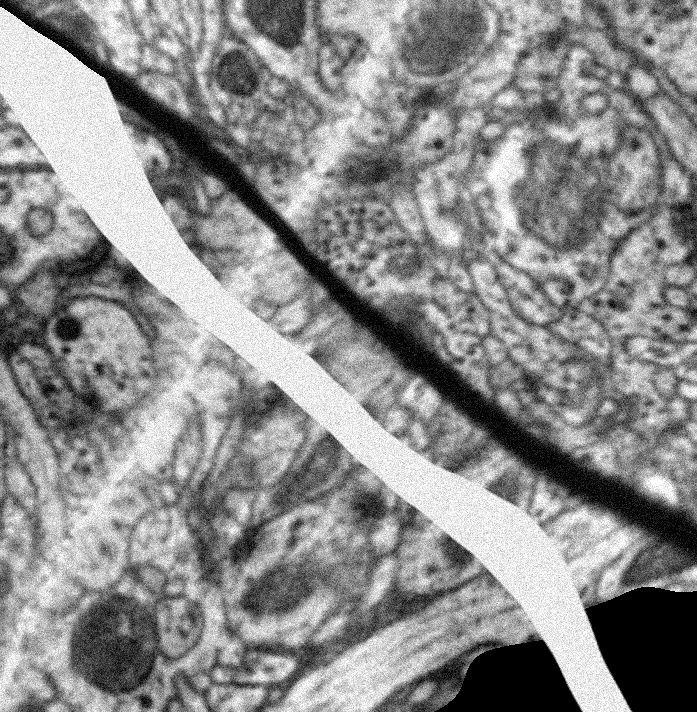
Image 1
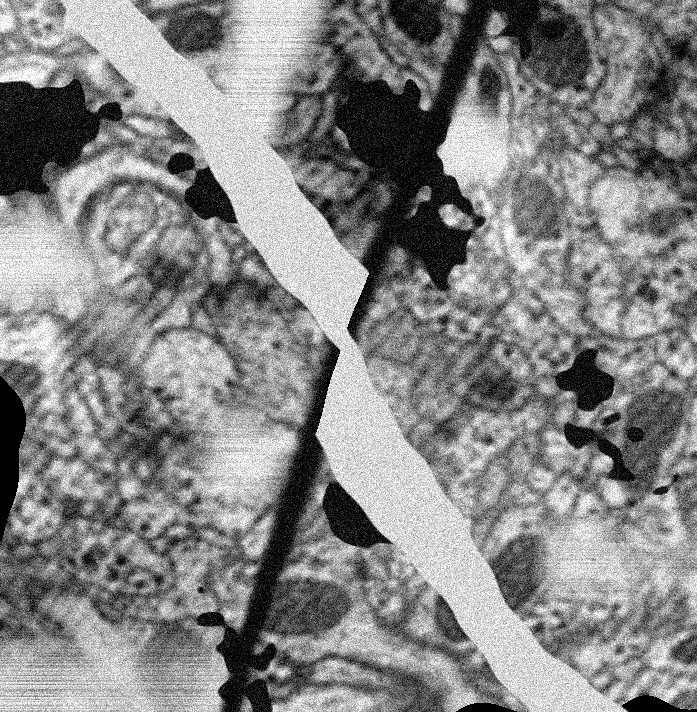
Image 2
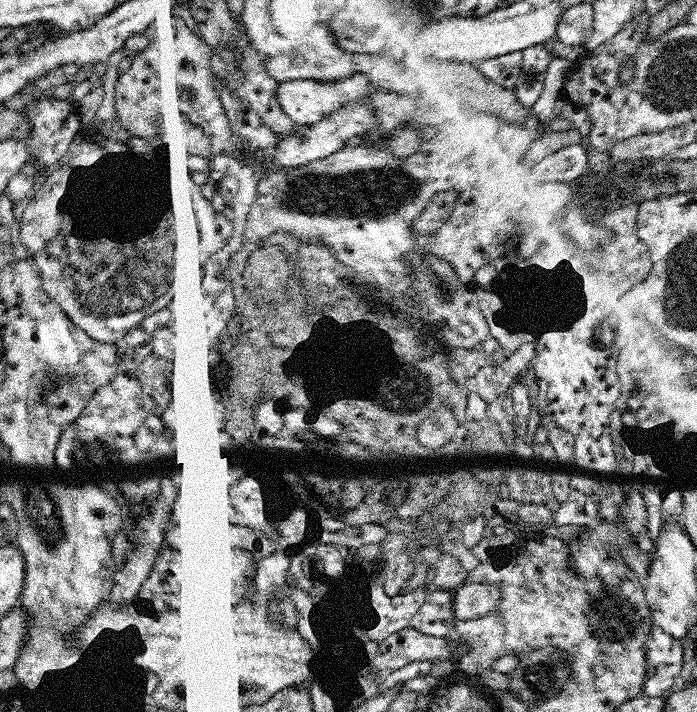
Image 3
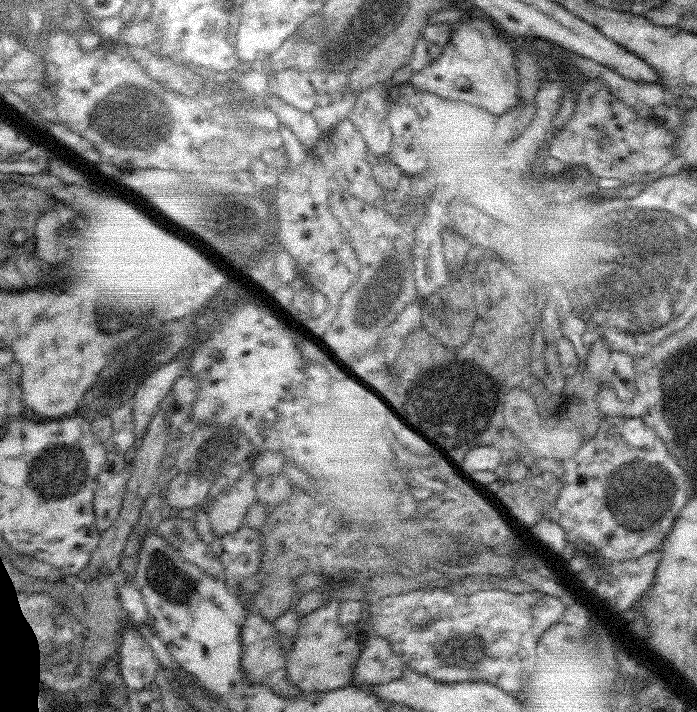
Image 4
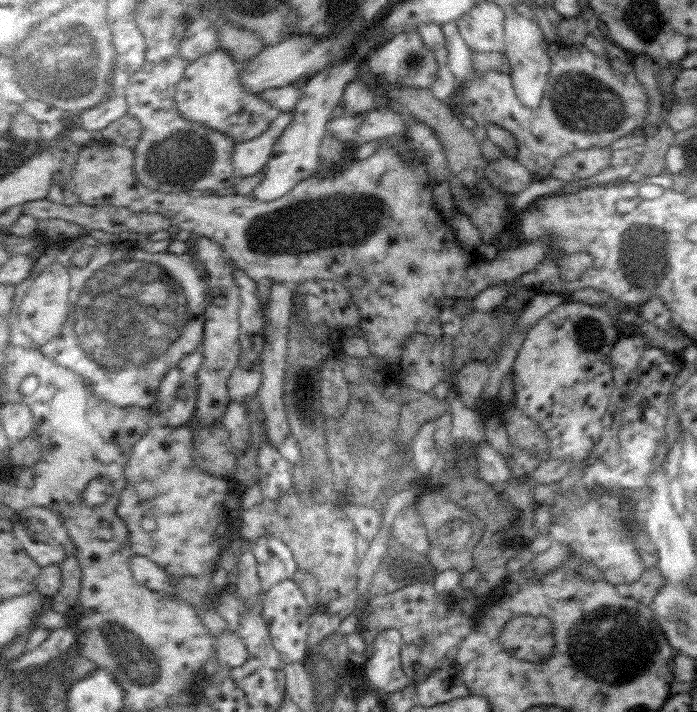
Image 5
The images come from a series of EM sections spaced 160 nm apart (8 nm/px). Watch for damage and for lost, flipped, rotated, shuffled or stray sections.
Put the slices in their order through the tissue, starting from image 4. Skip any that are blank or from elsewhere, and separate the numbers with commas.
4, 3, 5, 1, 2

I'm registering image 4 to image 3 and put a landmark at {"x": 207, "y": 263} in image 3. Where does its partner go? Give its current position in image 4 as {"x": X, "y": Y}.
{"x": 562, "y": 286}

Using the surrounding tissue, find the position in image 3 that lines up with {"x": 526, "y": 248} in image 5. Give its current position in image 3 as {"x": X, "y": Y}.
{"x": 584, "y": 242}

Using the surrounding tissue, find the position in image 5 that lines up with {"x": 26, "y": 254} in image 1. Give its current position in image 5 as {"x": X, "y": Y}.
{"x": 619, "y": 257}

